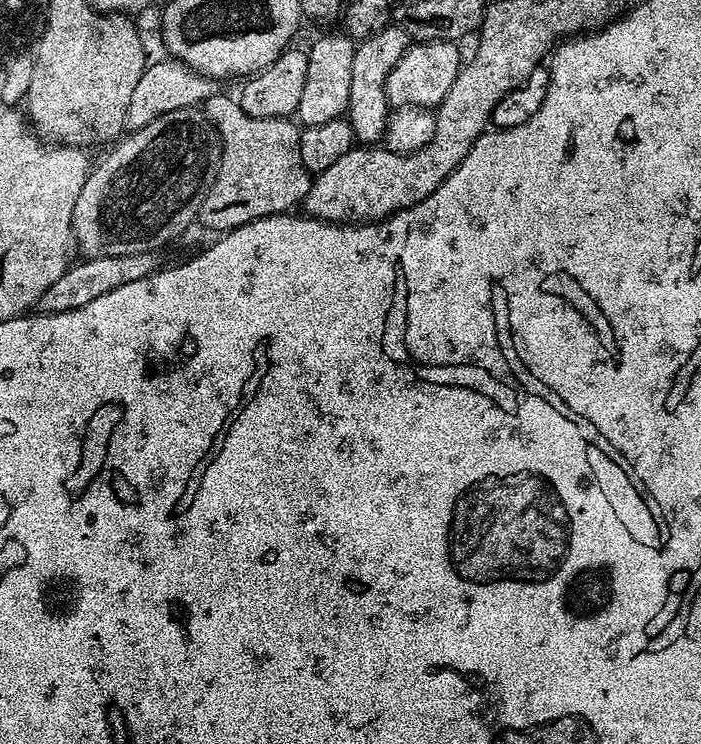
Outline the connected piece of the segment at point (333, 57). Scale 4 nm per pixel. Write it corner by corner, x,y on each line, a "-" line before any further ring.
320,36
307,49
306,87
302,90
302,102
298,102
295,119
304,128
322,126
322,122
341,119
350,102
350,73
354,67
356,44
351,36

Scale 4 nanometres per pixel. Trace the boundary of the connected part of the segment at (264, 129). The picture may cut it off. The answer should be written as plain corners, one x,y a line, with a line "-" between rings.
214,94
204,101
202,111
220,135
220,165
216,171
216,181
210,186
200,207
199,223
204,223
210,231
216,232
212,234
223,234
263,216
279,216
282,212
295,209
295,204
296,207
303,205
314,176
302,164
301,129
291,119
282,116
254,118
242,110
239,99
232,97
231,100
230,97
220,94

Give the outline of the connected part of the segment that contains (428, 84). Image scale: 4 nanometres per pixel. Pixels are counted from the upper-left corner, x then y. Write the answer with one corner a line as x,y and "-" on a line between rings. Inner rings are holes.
426,40
409,43
406,54
398,58
398,66
390,70
386,78
386,94
392,106
405,108
435,109
450,94
454,78
458,78
462,67
459,43
451,40

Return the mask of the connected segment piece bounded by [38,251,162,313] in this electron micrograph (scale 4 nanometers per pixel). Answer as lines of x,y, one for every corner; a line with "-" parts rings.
155,251
92,256
81,259
79,261
81,264
76,262
69,266
66,274
62,274
62,278
58,278
46,290
46,294
42,294
38,303
39,311
45,313
78,310
78,306
86,306
90,302
94,302
94,298
102,298
102,294
110,294
110,290
118,290
118,286
127,286
129,282
138,282
142,278
152,275
161,267
160,255
159,251

